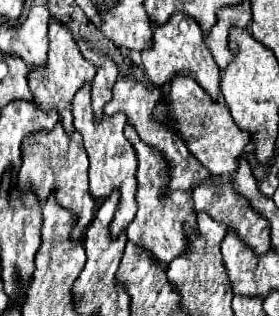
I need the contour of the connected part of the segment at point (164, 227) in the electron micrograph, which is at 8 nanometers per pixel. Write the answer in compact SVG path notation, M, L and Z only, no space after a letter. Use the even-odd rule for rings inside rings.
M126 123L126 139L134 145L136 153L138 153L138 171L136 171L136 181L138 181L138 189L136 189L136 203L138 203L138 211L134 221L130 223L130 227L126 229L128 239L140 247L146 247L160 263L168 265L174 257L182 255L188 247L188 239L184 235L182 225L196 225L196 213L194 213L194 205L190 201L190 193L170 193L170 197L166 197L166 185L170 183L170 169L166 169L166 161L164 155L150 147L144 145L136 133L136 129Z

